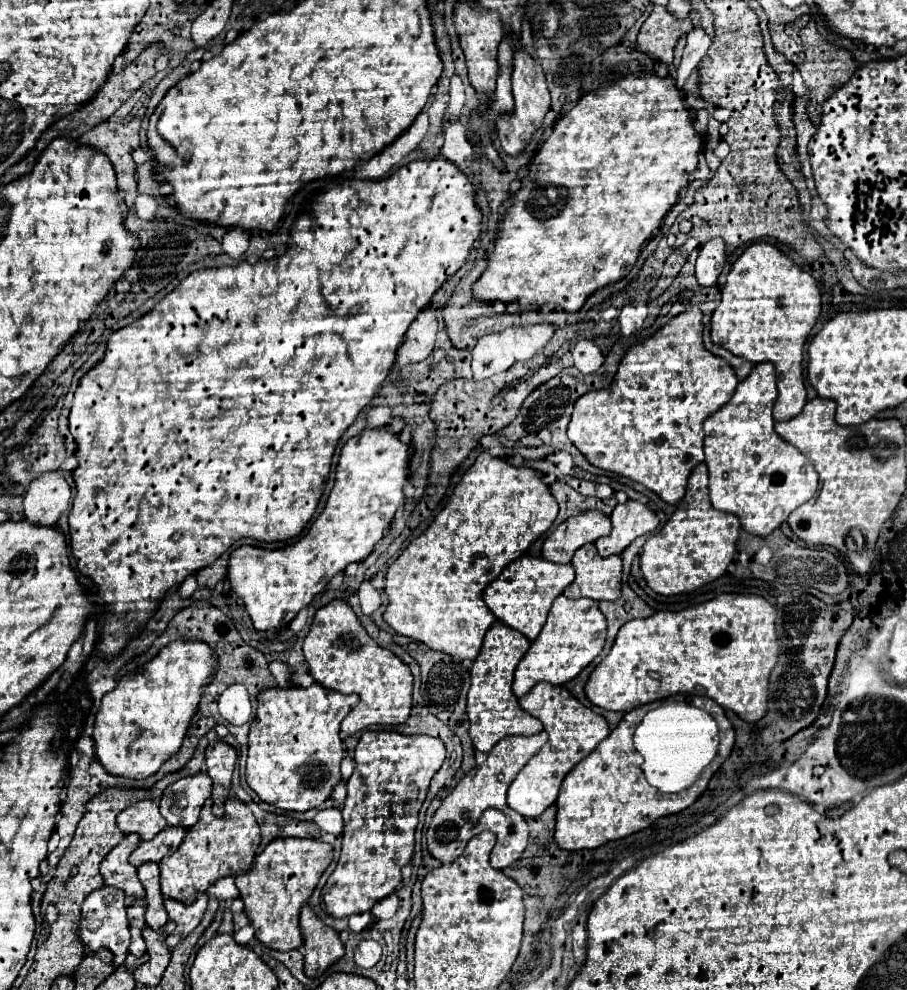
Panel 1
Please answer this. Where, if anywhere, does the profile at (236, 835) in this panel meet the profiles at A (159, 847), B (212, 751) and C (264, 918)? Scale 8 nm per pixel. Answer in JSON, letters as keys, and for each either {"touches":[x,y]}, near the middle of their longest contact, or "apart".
{"A":{"touches":[176,850]},"B":{"touches":[223,808]},"C":{"touches":[247,870]}}

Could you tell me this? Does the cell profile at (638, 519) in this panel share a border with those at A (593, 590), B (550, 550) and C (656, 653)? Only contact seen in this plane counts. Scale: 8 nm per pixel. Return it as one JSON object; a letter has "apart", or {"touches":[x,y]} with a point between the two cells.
{"A":{"touches":[603,556]},"B":{"touches":[609,531]},"C":"apart"}

